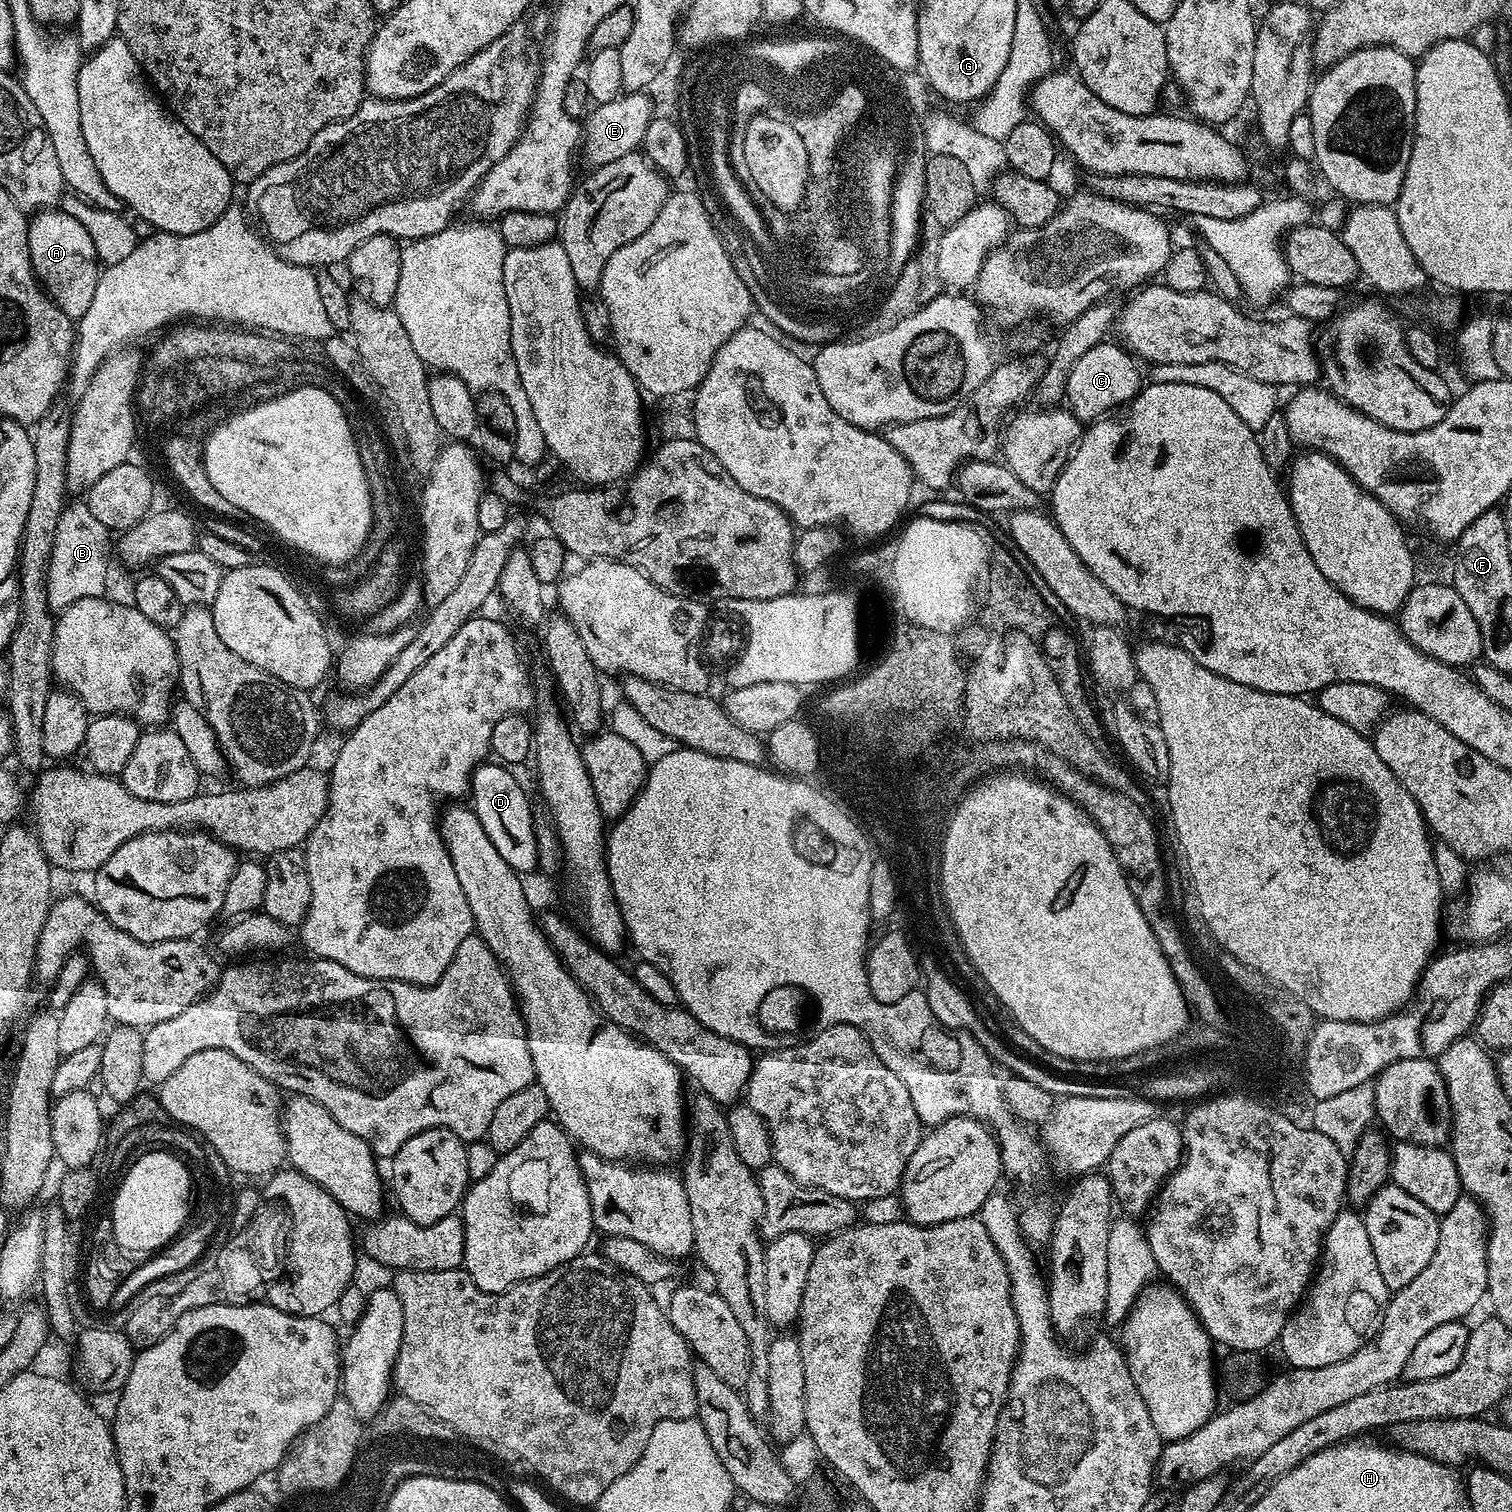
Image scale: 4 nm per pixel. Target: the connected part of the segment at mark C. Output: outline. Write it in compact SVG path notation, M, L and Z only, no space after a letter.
M1105 342L1094 346L1094 350L1082 354L1082 358L1074 362L1074 370L1070 370L1066 407L1081 422L1095 422L1109 415L1133 400L1142 387L1140 372L1136 369L1137 361L1131 352L1116 344Z

